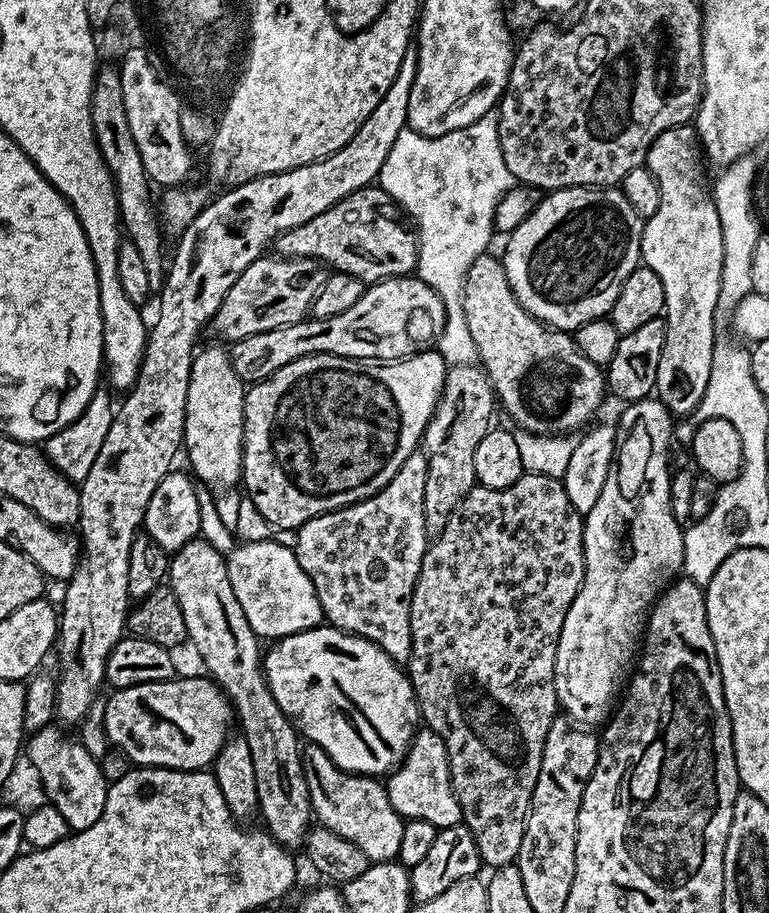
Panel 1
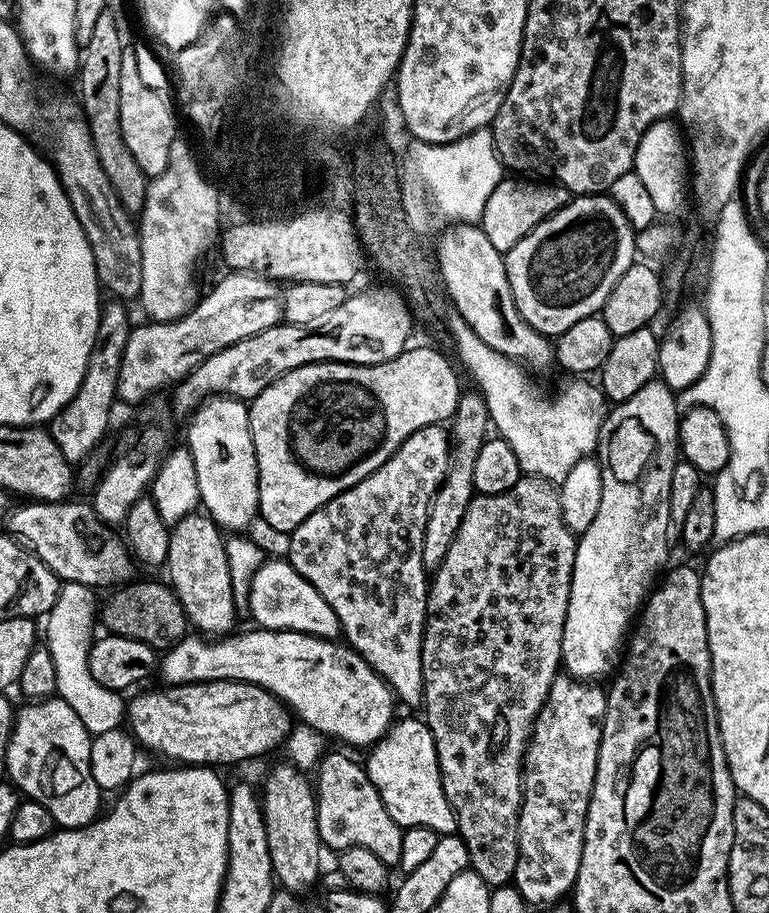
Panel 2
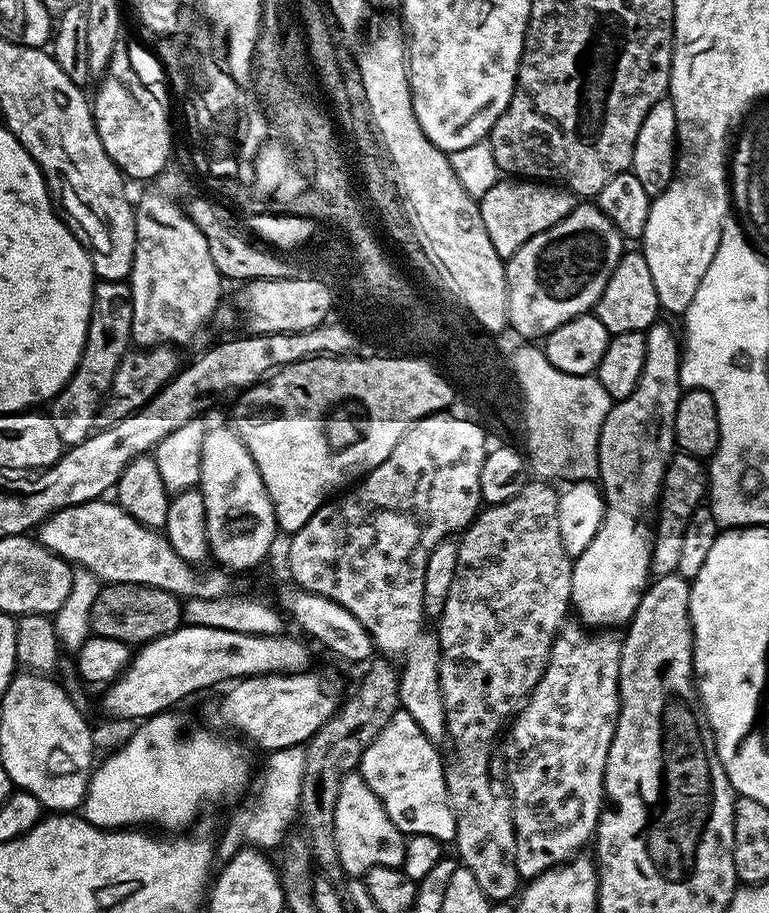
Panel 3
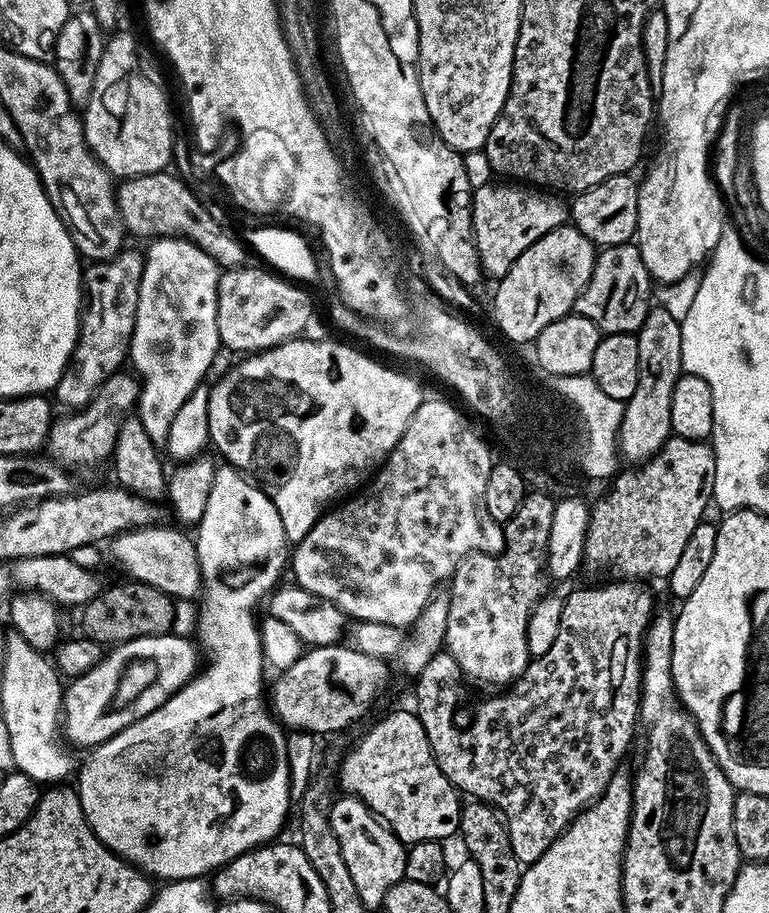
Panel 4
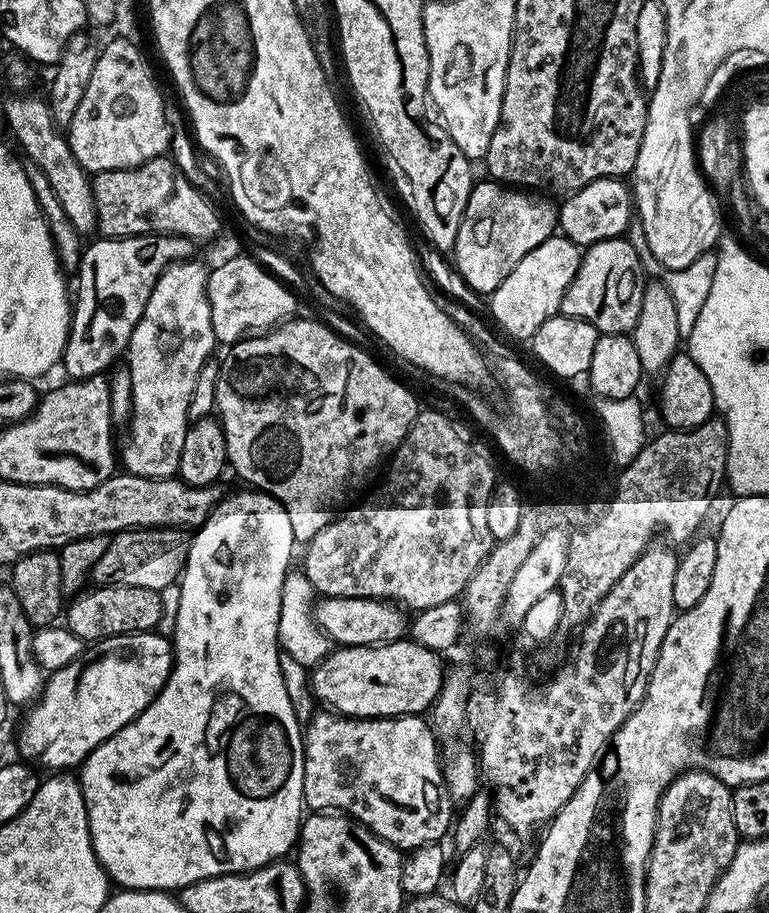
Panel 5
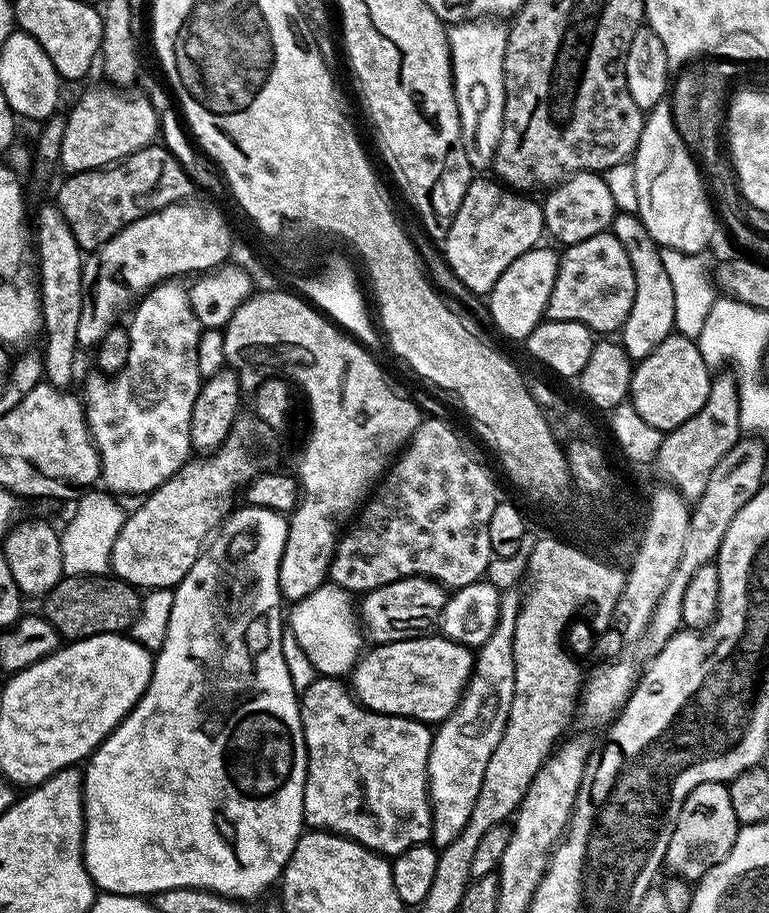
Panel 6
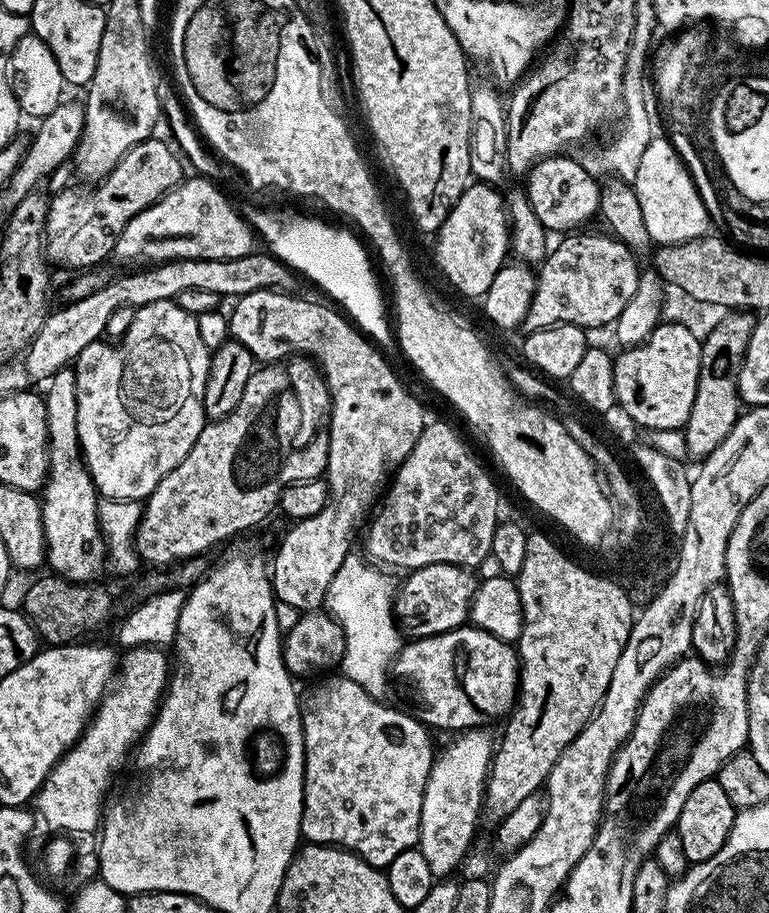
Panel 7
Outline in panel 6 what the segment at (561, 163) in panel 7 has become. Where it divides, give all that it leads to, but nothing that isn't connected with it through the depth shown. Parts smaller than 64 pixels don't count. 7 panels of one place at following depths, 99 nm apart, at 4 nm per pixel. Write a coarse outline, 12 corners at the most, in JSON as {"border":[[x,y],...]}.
{"border":[[576,172],[542,200],[560,246],[609,231],[618,215],[599,172]]}

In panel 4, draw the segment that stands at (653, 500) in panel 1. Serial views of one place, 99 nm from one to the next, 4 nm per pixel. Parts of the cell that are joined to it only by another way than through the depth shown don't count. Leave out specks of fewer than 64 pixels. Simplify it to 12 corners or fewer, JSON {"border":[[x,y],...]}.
{"border":[[649,307],[618,452],[649,460],[672,432],[680,320]]}

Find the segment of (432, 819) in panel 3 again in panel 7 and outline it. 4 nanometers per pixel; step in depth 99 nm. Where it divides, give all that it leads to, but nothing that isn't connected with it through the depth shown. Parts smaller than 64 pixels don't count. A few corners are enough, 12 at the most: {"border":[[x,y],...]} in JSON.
{"border":[[343,674],[300,700],[301,837],[387,869],[434,751]]}

